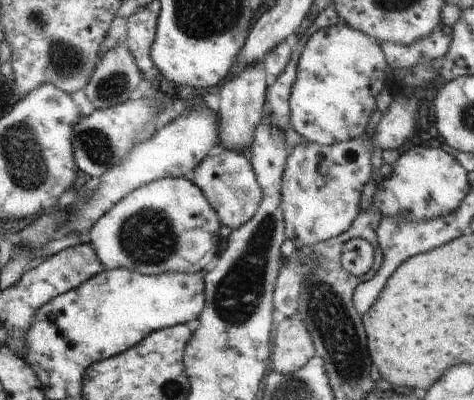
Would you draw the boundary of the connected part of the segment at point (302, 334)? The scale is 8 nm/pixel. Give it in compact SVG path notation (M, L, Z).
M294 316L289 319L278 319L274 326L274 349L271 350L270 361L272 361L272 370L282 373L292 373L298 368L304 367L312 356L316 356L316 350L306 327L306 324L298 317Z

